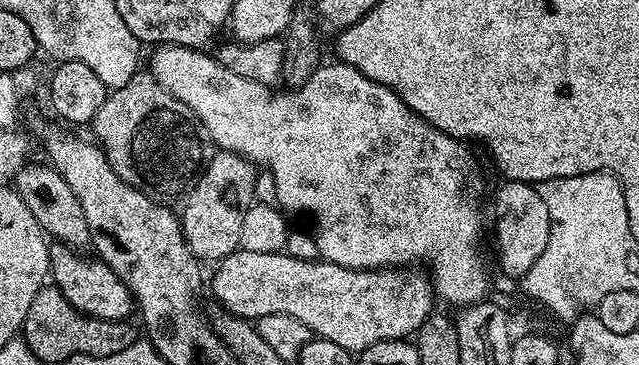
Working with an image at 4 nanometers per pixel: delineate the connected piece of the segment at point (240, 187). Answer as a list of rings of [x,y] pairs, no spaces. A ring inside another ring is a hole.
[[[219,151],[186,194],[183,213],[181,209],[183,234],[191,253],[200,262],[219,263],[239,249],[241,222],[245,219],[245,211],[249,211],[256,200],[255,172],[256,166],[238,153]]]

